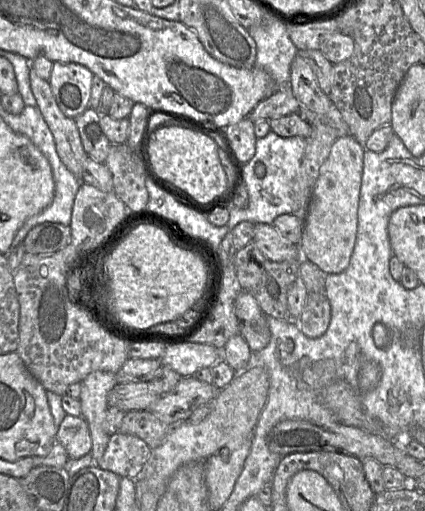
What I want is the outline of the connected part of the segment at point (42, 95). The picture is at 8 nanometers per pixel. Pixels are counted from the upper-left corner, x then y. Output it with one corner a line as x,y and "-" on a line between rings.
32,67
30,85
37,107
53,134
58,156
64,165
81,180
88,155
84,150
75,119
61,111
49,81
39,77

